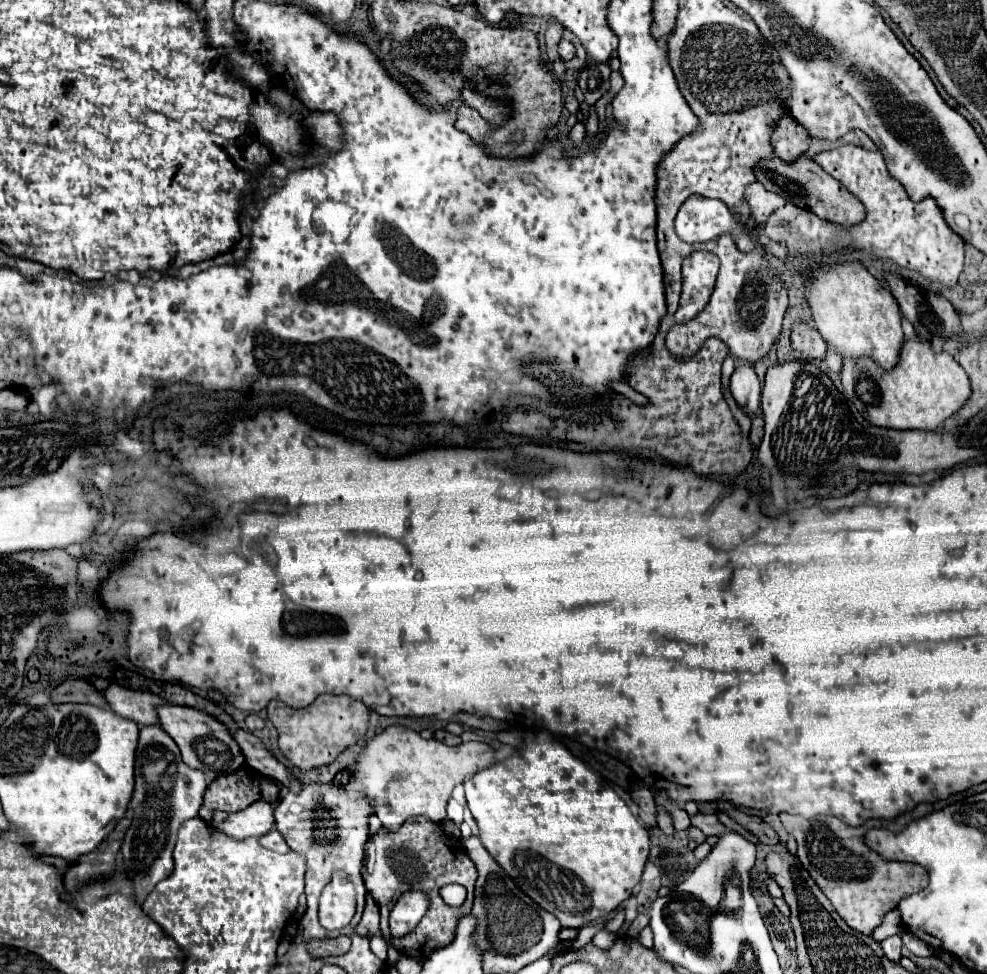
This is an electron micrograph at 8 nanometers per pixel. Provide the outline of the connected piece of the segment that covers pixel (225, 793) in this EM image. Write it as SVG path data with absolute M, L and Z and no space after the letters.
M240 768L228 776L218 776L204 794L204 806L200 810L202 820L212 818L212 810L238 812L262 798L262 776Z

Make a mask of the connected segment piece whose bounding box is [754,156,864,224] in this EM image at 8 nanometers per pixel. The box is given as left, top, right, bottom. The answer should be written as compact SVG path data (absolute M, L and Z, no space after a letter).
M778 156L760 160L754 168L754 176L758 182L764 184L768 192L776 192L784 200L816 212L816 216L820 218L826 218L838 224L858 224L858 220L864 218L864 206L838 180L828 176L808 156L800 156L794 162L784 162Z

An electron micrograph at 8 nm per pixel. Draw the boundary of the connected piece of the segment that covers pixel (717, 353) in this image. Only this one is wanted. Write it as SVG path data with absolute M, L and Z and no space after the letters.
M670 316L662 318L660 330L638 360L630 362L626 370L628 384L644 394L650 404L646 408L632 404L630 400L614 400L610 414L614 418L604 424L578 428L582 434L576 442L588 446L588 450L652 450L652 456L662 456L666 462L682 468L692 468L700 476L738 476L752 458L748 438L742 438L740 426L734 420L722 392L720 392L720 368L726 360L728 346L716 338L704 342L698 356L680 362L664 348L664 336L670 328Z

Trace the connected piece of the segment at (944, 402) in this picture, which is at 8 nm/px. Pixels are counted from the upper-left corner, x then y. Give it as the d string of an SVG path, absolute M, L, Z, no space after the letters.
M906 340L892 372L884 372L872 360L844 360L842 386L856 410L872 424L892 430L938 432L970 398L970 380L960 364L946 352L936 354L926 340Z

